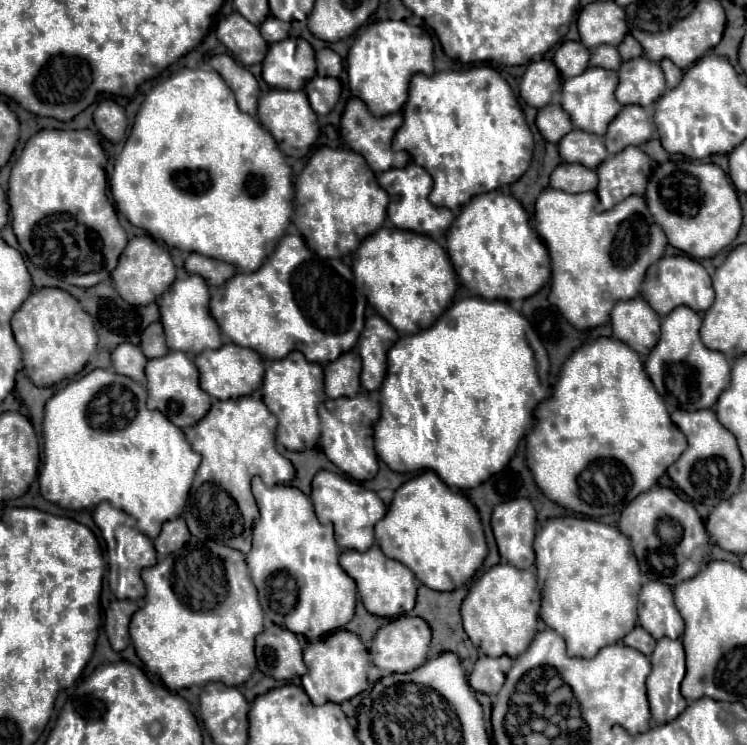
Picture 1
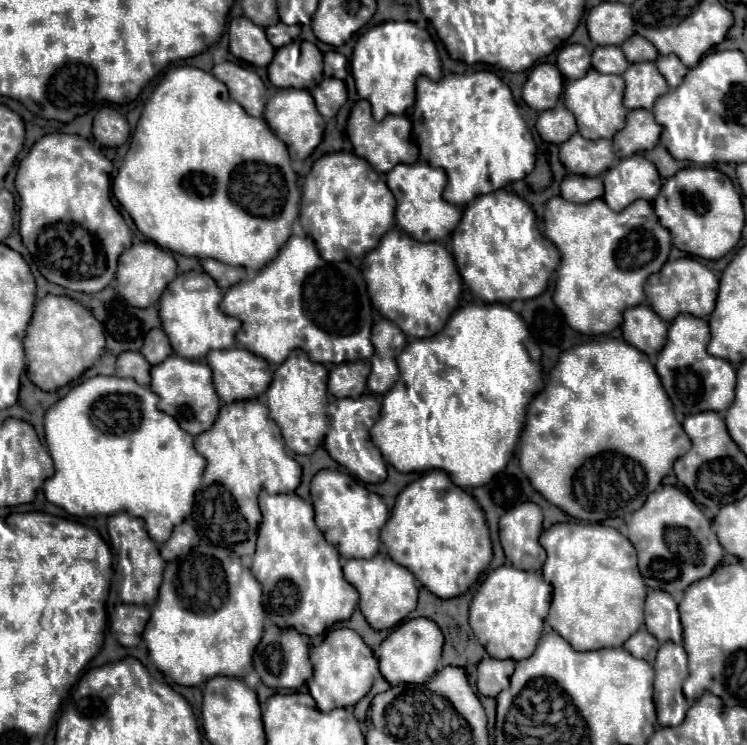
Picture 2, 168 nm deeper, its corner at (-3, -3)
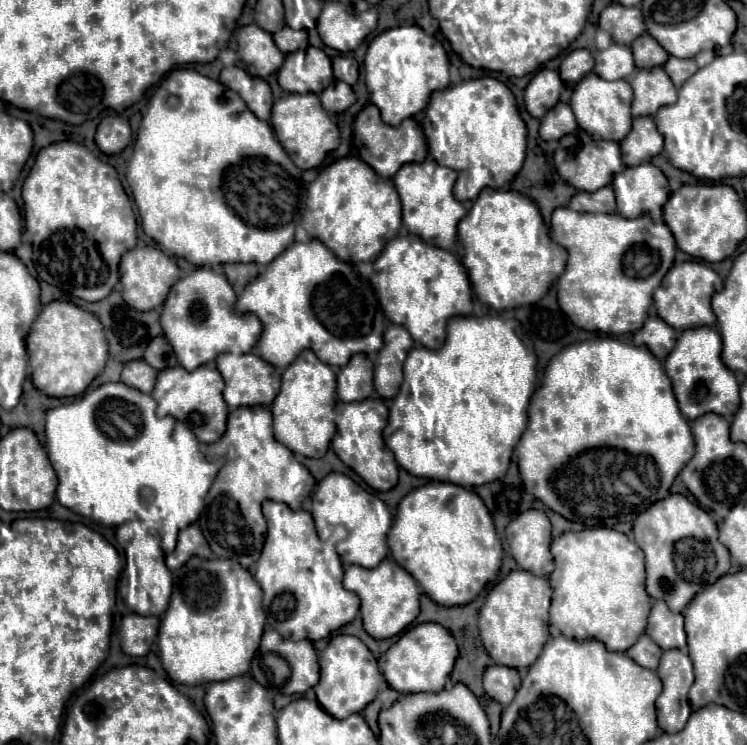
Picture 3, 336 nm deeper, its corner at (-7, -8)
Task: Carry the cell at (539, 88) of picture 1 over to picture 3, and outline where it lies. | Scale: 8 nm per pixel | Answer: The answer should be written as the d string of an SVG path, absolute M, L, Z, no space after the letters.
M542 68L538 74L534 74L524 90L524 104L528 114L534 118L542 118L558 102L562 86L564 84L560 82L556 70Z

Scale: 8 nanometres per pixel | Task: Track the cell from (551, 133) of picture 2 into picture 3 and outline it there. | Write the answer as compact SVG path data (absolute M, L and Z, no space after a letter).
M558 102L540 122L540 136L544 140L560 140L564 134L570 134L576 130L576 118L572 114L572 108L564 102Z

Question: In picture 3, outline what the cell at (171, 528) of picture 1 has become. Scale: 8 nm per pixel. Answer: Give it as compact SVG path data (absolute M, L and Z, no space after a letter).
M192 524L192 526L188 526L188 530L180 532L178 546L166 556L166 565L170 570L176 570L182 567L192 556L210 558L210 546L208 546L206 538L202 536L202 530L196 524Z

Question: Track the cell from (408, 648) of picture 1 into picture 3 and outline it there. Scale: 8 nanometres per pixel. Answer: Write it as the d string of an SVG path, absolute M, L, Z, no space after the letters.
M424 622L408 628L380 658L380 670L386 682L400 694L440 692L458 658L458 644L452 634L434 622Z

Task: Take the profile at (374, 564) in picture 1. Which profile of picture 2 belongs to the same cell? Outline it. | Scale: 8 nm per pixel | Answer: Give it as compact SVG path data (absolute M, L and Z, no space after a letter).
M378 553L372 559L348 559L344 563L344 577L360 593L360 611L374 629L390 629L404 621L414 609L418 599L416 577L406 567L392 561L388 555Z

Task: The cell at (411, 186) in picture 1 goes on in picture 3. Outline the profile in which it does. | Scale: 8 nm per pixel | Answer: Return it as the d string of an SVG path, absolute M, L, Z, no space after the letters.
M432 158L420 164L404 164L394 176L394 186L402 200L402 220L408 232L420 234L420 238L424 238L424 242L428 242L430 246L440 246L444 250L450 250L454 246L458 222L466 214L464 206L452 194L456 178L456 170L444 168Z

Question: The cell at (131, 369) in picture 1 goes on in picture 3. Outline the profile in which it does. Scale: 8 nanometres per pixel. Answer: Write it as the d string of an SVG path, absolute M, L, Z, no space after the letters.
M132 360L124 366L122 382L144 394L150 394L156 384L156 370L152 370L152 366L148 366L144 360Z

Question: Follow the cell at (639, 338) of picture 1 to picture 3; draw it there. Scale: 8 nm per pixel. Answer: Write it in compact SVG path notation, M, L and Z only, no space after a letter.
M648 318L646 324L634 334L636 346L646 346L660 362L672 352L676 344L676 330L668 326L662 318Z

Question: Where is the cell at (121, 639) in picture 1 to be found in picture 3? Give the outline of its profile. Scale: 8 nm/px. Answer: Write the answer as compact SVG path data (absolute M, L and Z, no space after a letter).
M128 614L122 620L120 636L122 636L122 650L128 656L146 656L156 634L158 634L160 620L156 616L140 616Z

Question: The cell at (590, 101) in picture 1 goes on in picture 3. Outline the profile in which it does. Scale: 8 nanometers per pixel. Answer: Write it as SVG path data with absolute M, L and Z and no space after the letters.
M594 72L588 74L584 82L576 84L572 100L570 100L570 106L582 130L588 130L588 134L596 134L596 138L612 138L614 142L620 142L632 128L630 104L632 104L632 88L626 80L608 82L596 76Z

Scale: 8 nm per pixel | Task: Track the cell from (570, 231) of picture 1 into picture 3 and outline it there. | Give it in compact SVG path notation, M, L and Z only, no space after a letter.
M556 208L552 214L552 238L568 250L564 274L558 280L558 304L562 312L578 326L590 332L626 334L642 328L652 294L670 270L676 254L676 242L664 222L654 222L646 214L628 220L620 214L576 214L570 208Z

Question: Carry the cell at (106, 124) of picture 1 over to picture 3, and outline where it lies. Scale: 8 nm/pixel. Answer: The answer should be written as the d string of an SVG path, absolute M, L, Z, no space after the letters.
M106 116L96 130L96 144L104 154L120 154L130 144L130 124L120 116Z

